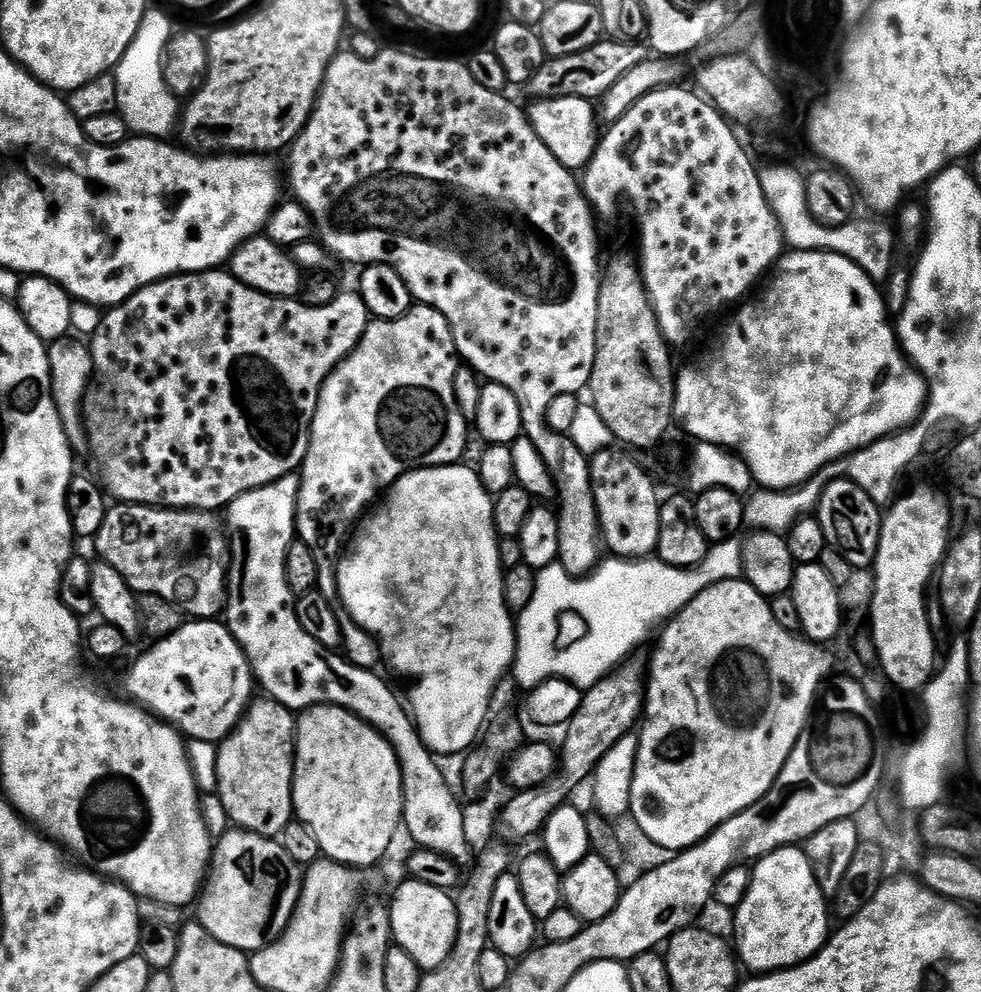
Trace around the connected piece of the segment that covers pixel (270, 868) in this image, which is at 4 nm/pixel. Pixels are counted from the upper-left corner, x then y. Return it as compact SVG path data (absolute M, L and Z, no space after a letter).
M231 831L215 841L210 871L198 897L198 922L218 942L251 954L270 946L286 930L300 897L302 868L282 850L279 839Z

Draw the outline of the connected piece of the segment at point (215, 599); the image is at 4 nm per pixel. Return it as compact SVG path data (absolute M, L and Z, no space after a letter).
M116 502L105 511L104 521L100 523L100 529L96 531L94 543L96 543L96 552L100 555L97 557L114 570L118 570L118 574L122 574L122 578L127 582L133 593L154 594L180 609L185 617L197 620L214 620L223 613L224 605L228 603L228 562L230 559L230 537L226 531L225 521L221 517L219 520L218 517L219 515L216 512L202 512L198 508L164 508L151 504L122 504Z

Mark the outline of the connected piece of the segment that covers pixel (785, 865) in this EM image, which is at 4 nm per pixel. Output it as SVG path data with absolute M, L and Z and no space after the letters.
M803 847L779 848L755 861L746 896L734 909L736 924L740 927L739 963L743 967L745 964L749 973L763 974L792 968L816 955L830 935L830 904L828 908L824 896L825 889L816 881Z

